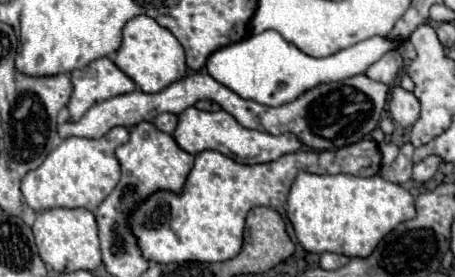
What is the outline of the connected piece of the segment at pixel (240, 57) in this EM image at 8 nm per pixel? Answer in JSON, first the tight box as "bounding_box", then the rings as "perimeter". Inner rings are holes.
{"bounding_box":[206,31,400,107],"perimeter":[[[262,31],[258,35],[250,35],[244,41],[226,45],[224,49],[218,49],[208,57],[206,69],[208,73],[220,81],[222,85],[228,85],[234,93],[238,93],[244,99],[276,107],[284,105],[288,101],[294,101],[304,91],[328,83],[328,81],[342,81],[354,75],[364,73],[372,63],[376,63],[384,53],[396,49],[400,45],[398,39],[390,41],[384,37],[370,37],[368,41],[360,41],[348,49],[342,49],[330,57],[310,57],[302,53],[296,45],[288,43],[278,31]]]}

